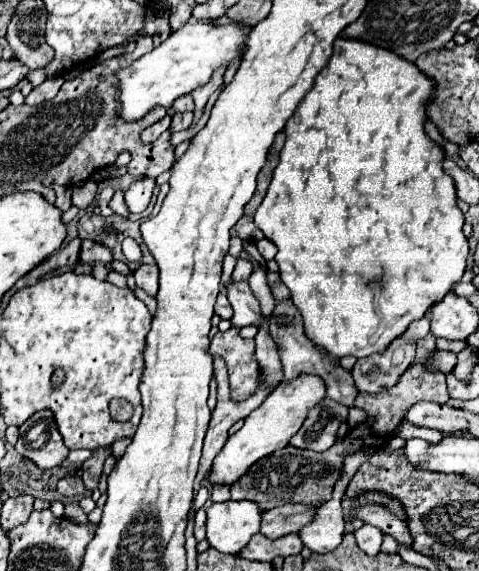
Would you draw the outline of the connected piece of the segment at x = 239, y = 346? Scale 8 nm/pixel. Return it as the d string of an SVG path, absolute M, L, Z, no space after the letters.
M230 328L226 332L214 334L210 352L220 354L228 366L232 400L246 400L256 392L260 366L254 354L254 340L246 340L240 336L240 332L236 332L236 328Z

